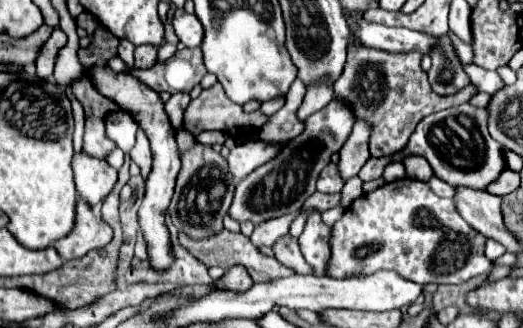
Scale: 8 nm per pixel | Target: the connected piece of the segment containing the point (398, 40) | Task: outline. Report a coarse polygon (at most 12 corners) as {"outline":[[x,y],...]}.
{"outline":[[346,16],[352,34],[368,48],[422,52],[430,56],[436,38],[408,28],[386,28]]}

